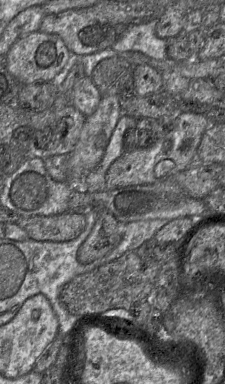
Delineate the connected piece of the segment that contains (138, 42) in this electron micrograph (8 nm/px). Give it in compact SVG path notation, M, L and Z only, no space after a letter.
M158 20L129 25L121 37L112 45L117 52L136 51L155 60L165 60L168 40L156 34Z

